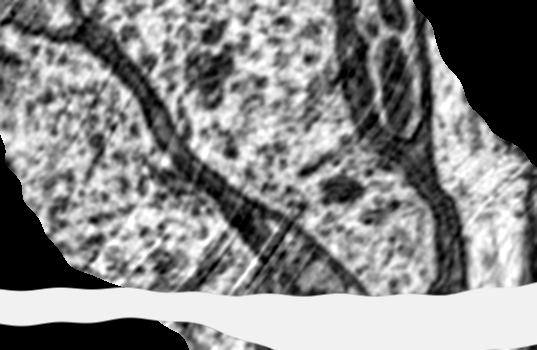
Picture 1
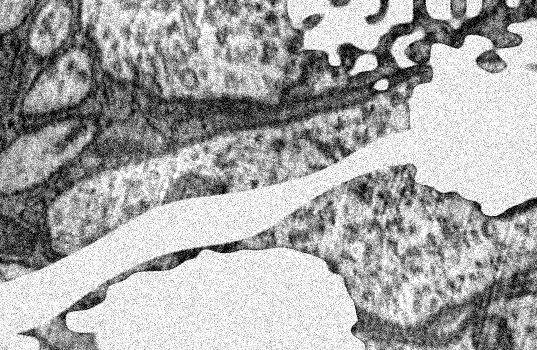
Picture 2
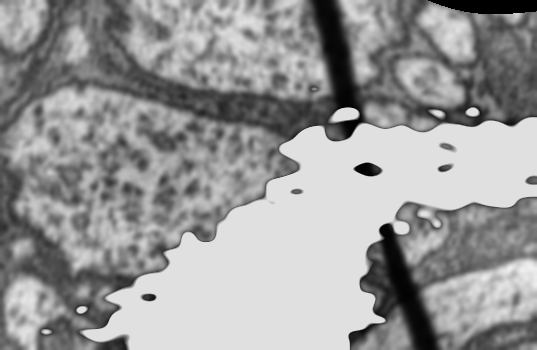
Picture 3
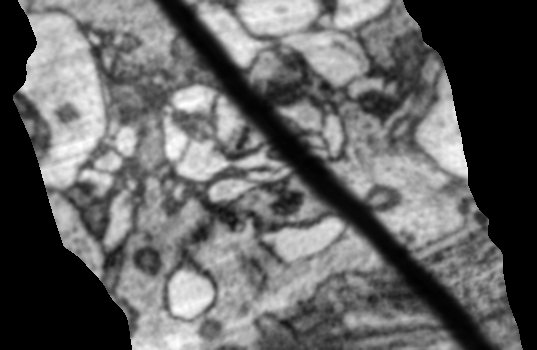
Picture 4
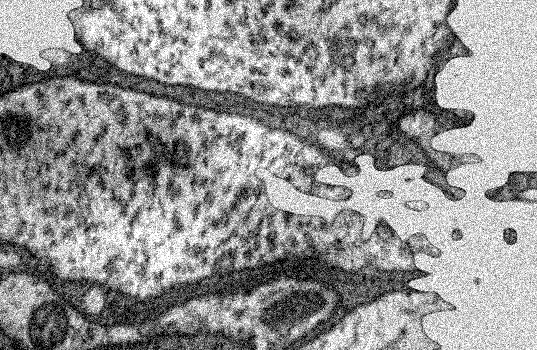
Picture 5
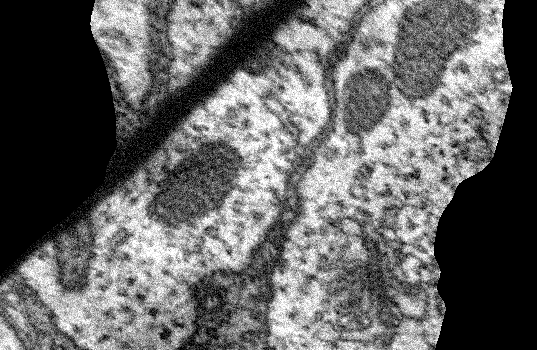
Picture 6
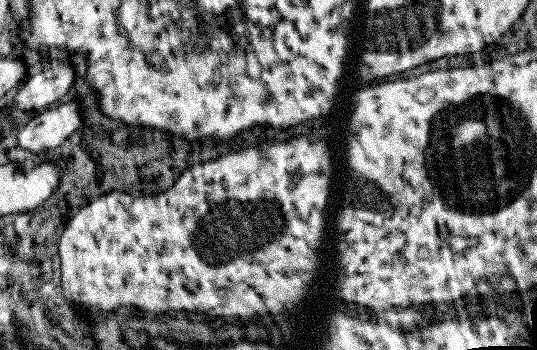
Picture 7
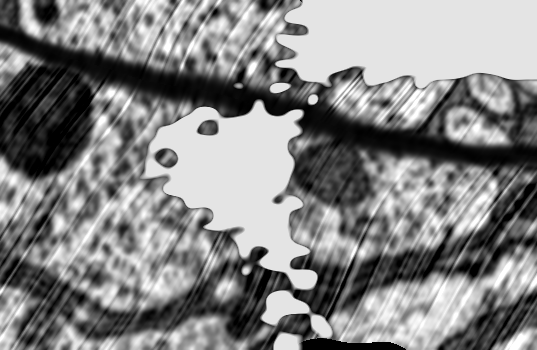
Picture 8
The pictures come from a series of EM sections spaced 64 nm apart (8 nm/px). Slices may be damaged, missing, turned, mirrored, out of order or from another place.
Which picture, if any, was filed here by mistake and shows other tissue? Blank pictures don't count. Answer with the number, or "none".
4

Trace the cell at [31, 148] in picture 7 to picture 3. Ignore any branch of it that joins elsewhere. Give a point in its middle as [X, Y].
[429, 81]

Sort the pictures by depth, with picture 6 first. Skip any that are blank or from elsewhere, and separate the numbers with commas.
6, 7, 8, 2, 1, 5, 3

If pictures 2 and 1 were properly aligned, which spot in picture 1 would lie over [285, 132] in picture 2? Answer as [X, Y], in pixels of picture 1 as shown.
[220, 168]

